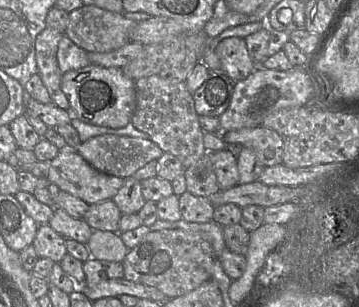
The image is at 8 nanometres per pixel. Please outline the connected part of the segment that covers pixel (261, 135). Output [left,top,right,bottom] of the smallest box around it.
[222,126,284,167]

